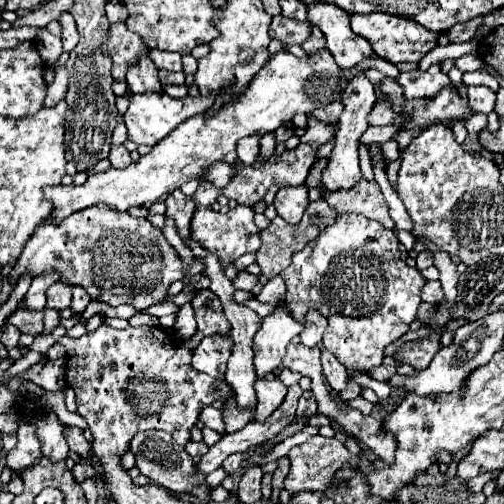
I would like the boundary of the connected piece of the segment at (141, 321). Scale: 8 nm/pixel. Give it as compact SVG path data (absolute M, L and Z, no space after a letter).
M137 313L129 319L129 325L133 327L139 327L139 325L159 325L159 319L153 317L153 315L147 315L147 313Z

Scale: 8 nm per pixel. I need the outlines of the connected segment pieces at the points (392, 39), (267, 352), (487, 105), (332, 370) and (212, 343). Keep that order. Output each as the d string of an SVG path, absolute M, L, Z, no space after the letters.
M353 13L351 15L351 29L355 35L365 37L371 45L373 51L391 61L391 63L399 63L399 61L413 61L417 63L427 51L431 51L437 45L437 39L441 33L437 31L427 31L423 25L419 25L413 19L407 17L399 17L399 15L389 15L389 13Z
M279 305L273 315L263 319L263 325L253 341L255 351L255 373L263 379L267 373L273 373L281 367L285 347L295 335L303 331L303 325L297 323L285 305Z
M483 85L469 87L469 107L473 113L489 115L495 109L495 91Z
M327 351L321 353L321 363L323 363L323 373L325 373L325 379L327 383L335 389L335 391L343 391L349 383L349 377L347 377L347 369Z
M221 335L205 337L193 351L193 367L211 377L223 379L231 347L233 347L231 337L221 337Z

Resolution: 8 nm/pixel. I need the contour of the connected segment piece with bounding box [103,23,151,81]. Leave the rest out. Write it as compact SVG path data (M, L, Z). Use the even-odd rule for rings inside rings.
M125 23L111 25L109 39L103 45L103 53L107 53L113 59L113 79L123 81L127 67L139 59L139 55L149 55L149 47L143 45L141 35L131 33Z

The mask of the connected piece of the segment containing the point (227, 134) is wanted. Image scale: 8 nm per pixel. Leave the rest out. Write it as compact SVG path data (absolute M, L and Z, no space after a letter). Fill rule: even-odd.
M321 49L309 59L297 59L295 55L285 51L273 53L243 95L239 95L233 103L223 105L207 121L201 115L183 121L173 133L161 139L151 149L151 153L143 155L137 163L131 163L125 169L109 167L103 173L87 177L83 185L47 187L45 197L53 201L53 219L55 223L61 223L71 213L97 203L105 203L117 211L127 211L135 205L155 203L163 195L173 193L191 179L201 181L203 173L213 163L235 163L235 147L239 139L275 131L281 125L289 123L297 113L313 113L317 107L341 101L345 87L347 79L343 77L341 67L335 63L333 55L327 49Z

